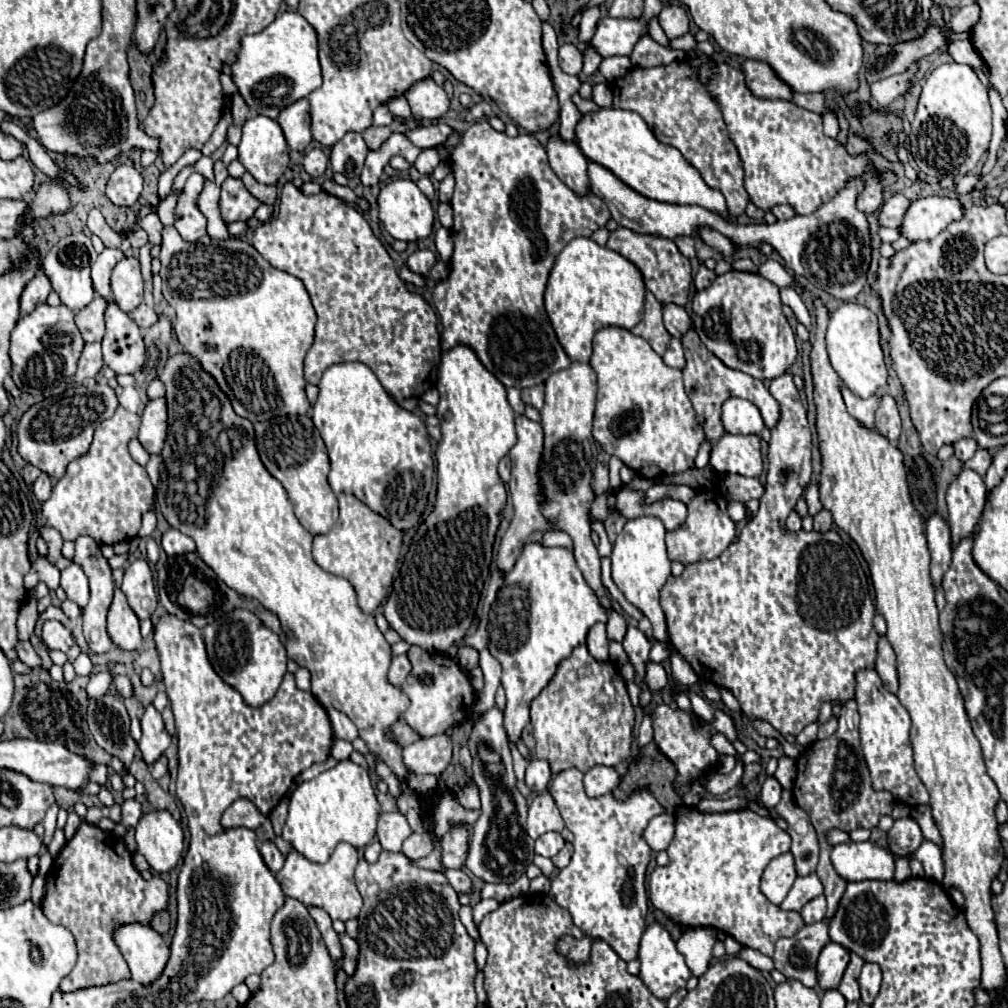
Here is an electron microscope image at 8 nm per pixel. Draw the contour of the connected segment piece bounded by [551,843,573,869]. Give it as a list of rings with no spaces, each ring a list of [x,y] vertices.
[[[565,843],[565,847],[551,859],[557,869],[567,867],[567,863],[569,863],[569,859],[571,859],[571,851],[573,851],[573,845],[571,845],[571,843]]]

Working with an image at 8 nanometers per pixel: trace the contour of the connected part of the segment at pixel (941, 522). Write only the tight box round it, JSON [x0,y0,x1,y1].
[925,513,951,585]

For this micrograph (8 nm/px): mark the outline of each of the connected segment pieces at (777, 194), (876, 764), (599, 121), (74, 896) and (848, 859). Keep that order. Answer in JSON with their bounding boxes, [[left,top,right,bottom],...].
[[687,53,897,215],[855,671,929,807],[575,107,729,219],[41,821,167,993],[831,841,895,881]]

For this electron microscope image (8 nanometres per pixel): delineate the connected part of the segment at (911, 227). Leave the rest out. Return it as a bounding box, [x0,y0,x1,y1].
[901,197,963,241]

